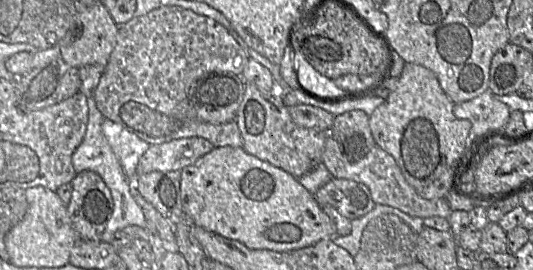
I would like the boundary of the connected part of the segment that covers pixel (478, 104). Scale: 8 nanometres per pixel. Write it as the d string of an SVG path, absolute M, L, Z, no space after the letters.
M487 90L472 100L454 104L453 113L457 118L471 122L469 140L470 142L472 140L472 154L474 154L482 140L496 132L505 131L504 126L511 110Z

